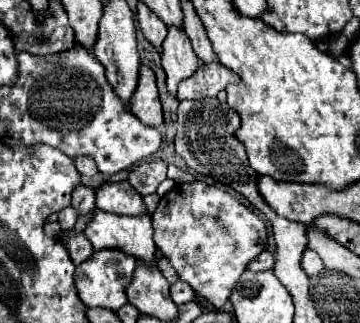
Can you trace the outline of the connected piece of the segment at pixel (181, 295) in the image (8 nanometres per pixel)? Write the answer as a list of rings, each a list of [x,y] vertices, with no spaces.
[[[176,281],[170,287],[170,297],[174,299],[176,305],[182,305],[182,303],[188,303],[194,299],[194,289],[190,285],[186,285],[184,281]]]

